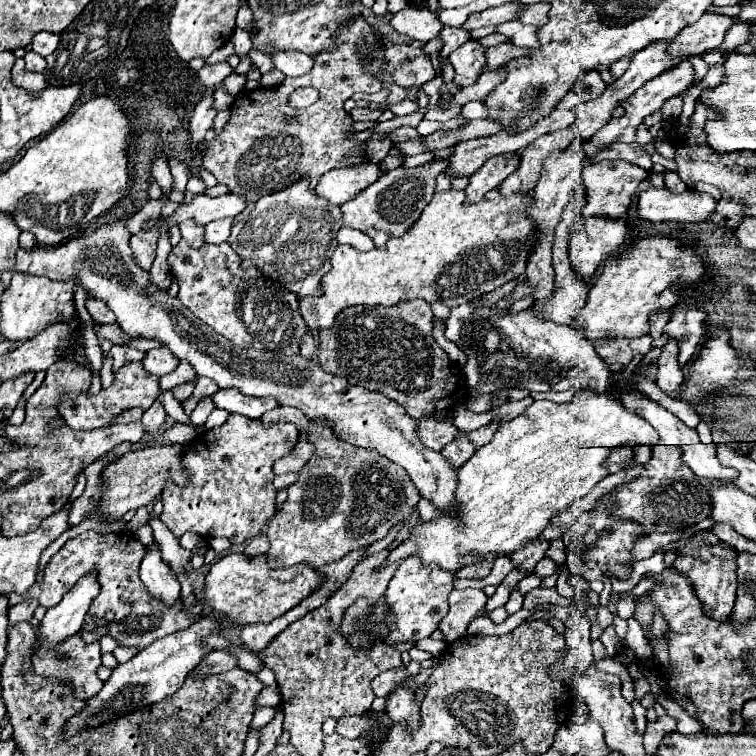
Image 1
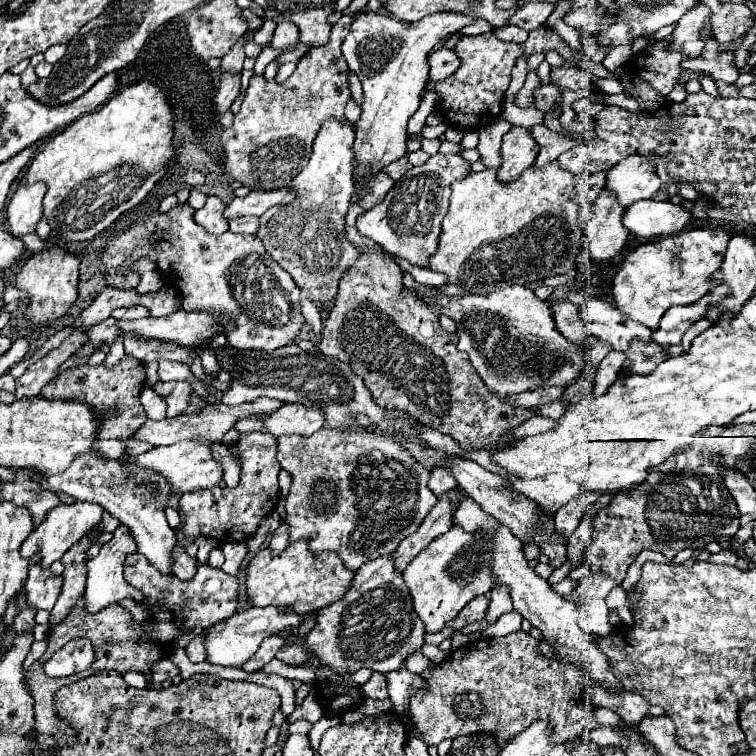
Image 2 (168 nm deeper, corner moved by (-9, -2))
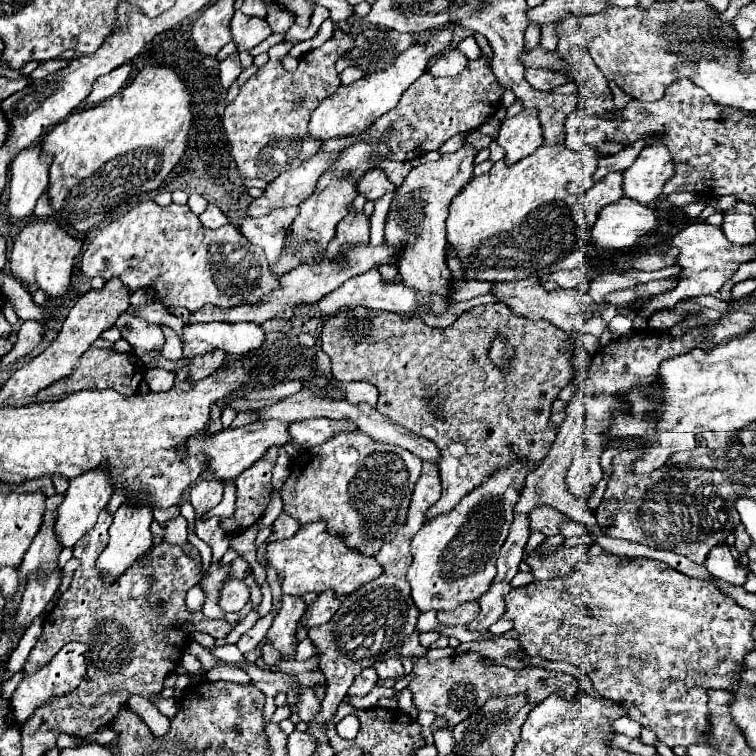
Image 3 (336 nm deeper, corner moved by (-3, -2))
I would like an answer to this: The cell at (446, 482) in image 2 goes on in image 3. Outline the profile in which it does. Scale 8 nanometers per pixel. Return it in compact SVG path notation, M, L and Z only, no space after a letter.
M427 462L423 464L419 482L413 490L409 518L405 526L375 556L379 566L383 568L383 574L367 582L359 590L351 592L327 624L309 630L309 638L315 644L315 648L319 650L319 668L327 678L327 694L321 702L321 710L307 724L309 736L319 736L321 732L327 732L327 726L333 720L337 706L343 702L349 686L353 684L355 676L361 674L361 670L371 668L375 662L381 662L387 658L401 658L399 650L403 642L415 632L415 622L419 616L419 610L413 606L413 600L411 600L409 582L405 578L407 568L411 566L409 544L413 536L419 532L419 528L425 524L427 508L433 506L439 500L439 496L441 496L439 470L437 466L429 466Z

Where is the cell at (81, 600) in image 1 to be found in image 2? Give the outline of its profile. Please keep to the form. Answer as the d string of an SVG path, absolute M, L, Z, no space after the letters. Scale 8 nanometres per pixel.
M119 524L119 528L113 532L113 538L111 538L107 544L103 544L101 552L99 552L95 558L91 558L91 560L87 562L87 570L89 570L89 572L87 572L85 600L87 600L87 610L89 610L91 614L103 610L105 606L109 606L109 604L113 604L113 602L121 602L121 600L125 600L125 598L129 598L129 600L133 600L133 602L137 602L137 604L143 602L143 594L139 594L137 590L133 590L133 586L127 584L125 574L123 574L123 562L125 562L127 554L133 554L133 552L137 552L135 540L131 538L131 532L127 530L127 526Z

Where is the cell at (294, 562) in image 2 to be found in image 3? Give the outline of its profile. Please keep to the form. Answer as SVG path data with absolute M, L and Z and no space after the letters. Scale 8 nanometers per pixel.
M311 522L309 526L301 526L299 532L285 542L267 544L265 564L277 570L283 578L283 594L291 596L303 596L307 592L321 594L325 590L333 590L335 596L345 596L381 574L381 566L377 566L375 558L349 550L341 536L325 532L325 522Z

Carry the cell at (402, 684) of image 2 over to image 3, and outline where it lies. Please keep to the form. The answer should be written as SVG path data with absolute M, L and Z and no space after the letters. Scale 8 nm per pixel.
M383 660L383 662L377 662L377 666L373 666L379 674L381 680L401 680L401 676L405 676L405 670L403 670L403 664L401 660Z

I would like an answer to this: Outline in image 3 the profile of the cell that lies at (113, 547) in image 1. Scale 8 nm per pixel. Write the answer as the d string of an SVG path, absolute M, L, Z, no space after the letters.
M225 580L219 592L219 606L225 612L239 612L249 600L249 588L243 580Z

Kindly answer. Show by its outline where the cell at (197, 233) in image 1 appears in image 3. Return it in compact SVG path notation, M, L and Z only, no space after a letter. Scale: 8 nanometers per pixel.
M209 204L207 210L199 216L199 220L203 222L205 228L211 228L211 230L217 230L217 228L227 224L227 216L215 204Z

